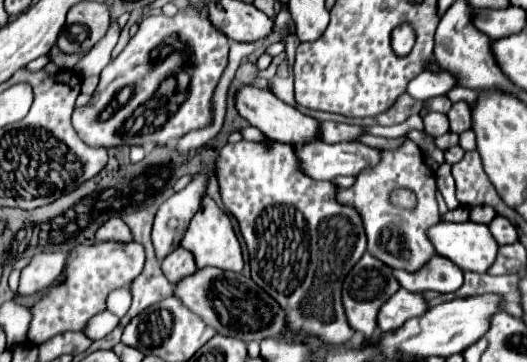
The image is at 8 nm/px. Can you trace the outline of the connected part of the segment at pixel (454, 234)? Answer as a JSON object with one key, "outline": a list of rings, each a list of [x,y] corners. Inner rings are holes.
{"outline":[[[472,221],[438,223],[426,231],[426,237],[436,255],[450,259],[462,271],[486,273],[498,251],[498,243],[494,243],[488,227]]]}

